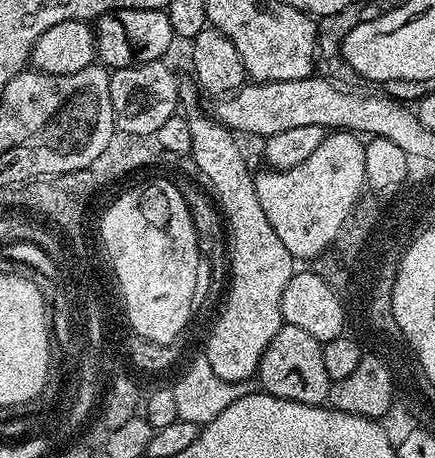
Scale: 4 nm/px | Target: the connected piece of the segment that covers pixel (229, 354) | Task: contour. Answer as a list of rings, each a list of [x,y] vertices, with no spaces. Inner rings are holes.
[[[212,115],[190,116],[189,126],[191,160],[205,176],[204,184],[223,218],[227,234],[227,292],[203,357],[211,363],[211,371],[215,371],[219,379],[249,381],[256,374],[263,351],[267,351],[271,339],[275,339],[282,327],[283,291],[293,278],[295,259],[291,251],[283,247],[283,239],[275,235],[275,227],[271,227],[259,203],[257,178],[254,170],[249,170],[249,161],[237,146],[238,138],[233,130],[218,123]]]

